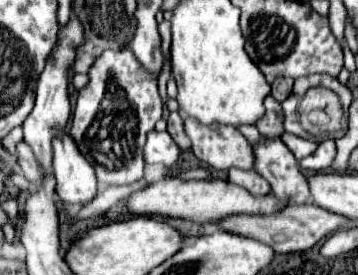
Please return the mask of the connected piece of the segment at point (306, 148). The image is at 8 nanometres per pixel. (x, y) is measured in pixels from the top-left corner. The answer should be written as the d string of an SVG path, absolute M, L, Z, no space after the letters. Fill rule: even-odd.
M286 134L286 146L290 148L290 152L296 156L296 160L306 158L308 154L312 154L316 150L316 144L310 140L302 140L294 134Z

